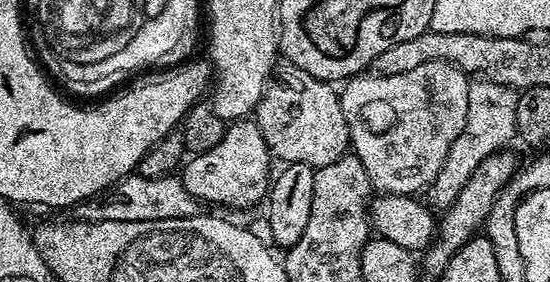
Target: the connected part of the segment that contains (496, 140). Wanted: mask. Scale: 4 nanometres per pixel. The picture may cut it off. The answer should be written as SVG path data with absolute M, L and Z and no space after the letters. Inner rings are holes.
M476 80L469 85L466 124L450 146L450 152L447 153L447 158L430 187L430 195L432 194L435 204L439 207L437 209L445 210L457 199L463 185L470 180L482 160L510 144L508 142L516 134L518 98L517 91L493 82Z

